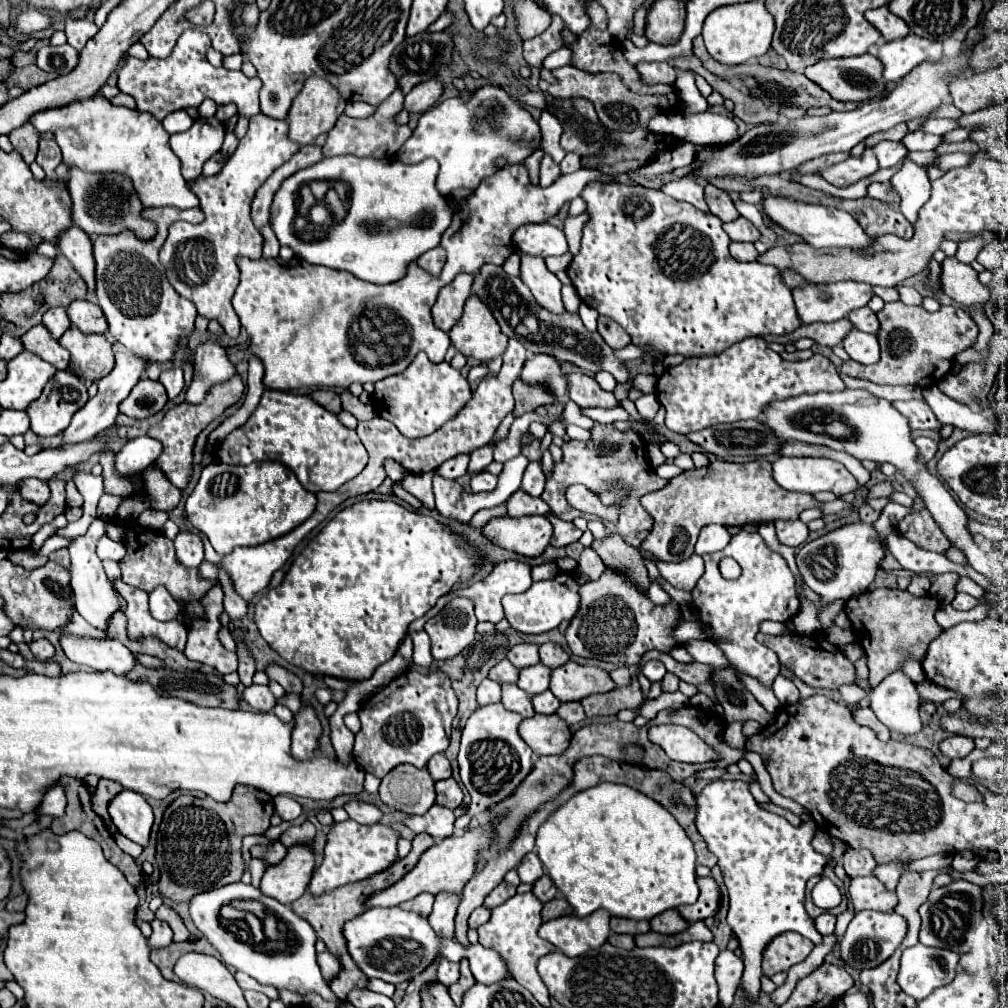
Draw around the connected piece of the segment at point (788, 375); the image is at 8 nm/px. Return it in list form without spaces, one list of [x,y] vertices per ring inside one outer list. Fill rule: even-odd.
[[[747,337],[721,355],[689,357],[681,365],[667,367],[657,381],[657,399],[667,409],[665,425],[675,433],[701,431],[719,423],[739,419],[757,419],[763,407],[777,399],[787,399],[803,393],[843,391],[837,367],[823,355],[813,355],[807,361],[785,361],[771,351],[761,337]]]

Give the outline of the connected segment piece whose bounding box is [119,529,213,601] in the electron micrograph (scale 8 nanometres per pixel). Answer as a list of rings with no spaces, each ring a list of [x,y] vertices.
[[[149,529],[149,539],[145,541],[145,535],[147,531],[129,531],[129,537],[125,541],[125,547],[127,547],[127,555],[121,559],[119,567],[123,571],[123,581],[127,585],[135,585],[143,591],[153,591],[157,585],[165,585],[169,589],[169,593],[175,597],[175,599],[201,599],[209,587],[213,587],[213,581],[209,579],[203,579],[199,575],[199,569],[189,569],[189,567],[181,567],[181,563],[177,563],[177,557],[175,557],[175,551],[173,551],[173,541],[167,539],[165,535],[161,533],[153,533]]]

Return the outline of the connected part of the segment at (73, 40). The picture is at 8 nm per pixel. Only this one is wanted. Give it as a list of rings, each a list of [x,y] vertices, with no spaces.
[[[93,11],[81,19],[81,21],[69,21],[65,19],[65,33],[67,33],[67,43],[75,47],[77,51],[85,47],[85,43],[97,33],[97,27],[93,23]]]

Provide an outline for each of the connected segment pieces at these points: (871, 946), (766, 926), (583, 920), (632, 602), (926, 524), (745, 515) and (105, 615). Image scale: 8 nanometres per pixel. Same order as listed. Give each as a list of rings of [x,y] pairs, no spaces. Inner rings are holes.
[[[861,911],[853,917],[843,939],[839,941],[841,961],[857,971],[873,969],[893,955],[893,951],[901,945],[901,939],[905,937],[905,933],[907,933],[907,921],[901,915],[879,913],[879,911]]]
[[[717,779],[705,785],[697,797],[697,829],[709,851],[719,857],[719,867],[729,891],[727,923],[743,951],[745,969],[739,989],[743,989],[751,1001],[759,999],[763,977],[761,959],[773,937],[795,931],[815,945],[823,939],[805,911],[805,885],[811,877],[821,875],[829,861],[837,865],[845,849],[835,845],[831,855],[817,853],[811,847],[816,828],[814,820],[793,826],[787,819],[763,811],[749,793],[745,781]]]
[[[595,911],[589,917],[557,917],[541,925],[539,937],[553,943],[567,957],[583,955],[585,951],[597,949],[607,941],[611,933],[609,919],[611,915],[607,911]]]
[[[607,567],[597,581],[589,581],[581,587],[579,611],[571,619],[565,639],[571,653],[579,657],[637,667],[647,651],[657,649],[661,653],[669,653],[679,645],[679,641],[673,637],[673,629],[679,621],[681,613],[677,603],[655,605],[647,593],[625,577],[625,573]]]
[[[925,509],[911,511],[909,515],[905,515],[897,523],[897,531],[925,551],[947,551],[947,537],[941,533],[941,529],[935,525],[929,511]]]
[[[757,459],[751,463],[727,463],[715,461],[711,469],[695,469],[687,471],[669,481],[665,489],[647,493],[641,497],[643,507],[655,519],[651,533],[643,539],[641,551],[651,553],[655,561],[683,561],[693,555],[695,541],[699,531],[705,525],[721,523],[721,525],[737,525],[743,527],[747,523],[767,523],[779,519],[799,519],[799,513],[809,507],[821,507],[825,515],[849,509],[851,503],[835,499],[831,503],[819,503],[807,493],[791,493],[775,483],[771,475],[771,463],[765,459]]]
[[[95,519],[89,525],[89,531],[85,535],[73,539],[73,543],[69,545],[69,553],[71,553],[71,587],[73,587],[73,595],[75,595],[77,613],[99,631],[107,629],[109,619],[113,617],[113,613],[121,611],[121,601],[117,599],[115,591],[111,589],[111,583],[109,583],[109,579],[103,571],[101,559],[95,553],[95,543],[101,535],[105,535],[105,523],[101,519]]]

